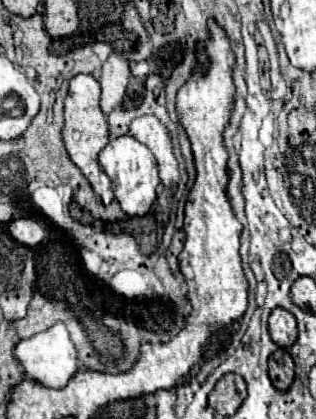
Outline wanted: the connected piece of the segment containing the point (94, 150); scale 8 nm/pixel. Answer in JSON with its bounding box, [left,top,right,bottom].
[63,73,113,205]

